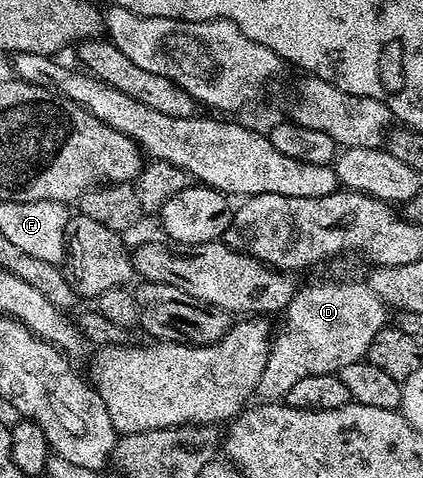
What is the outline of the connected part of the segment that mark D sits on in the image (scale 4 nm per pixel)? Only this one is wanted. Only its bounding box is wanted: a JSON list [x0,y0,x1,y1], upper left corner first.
[257,280,389,402]

